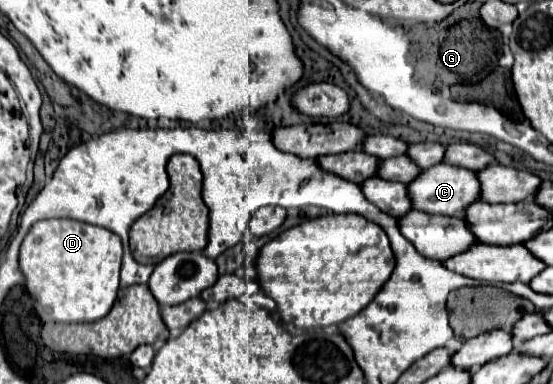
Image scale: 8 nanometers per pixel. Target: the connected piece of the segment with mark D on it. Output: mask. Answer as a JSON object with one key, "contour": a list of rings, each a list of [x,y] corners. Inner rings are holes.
{"contour":[[[46,219],[32,225],[20,247],[20,269],[42,321],[84,323],[102,319],[120,287],[122,241],[116,233],[74,219]]]}

